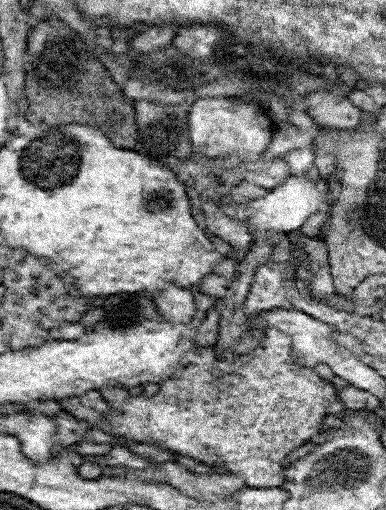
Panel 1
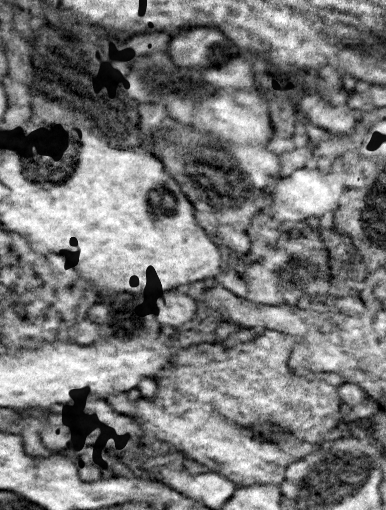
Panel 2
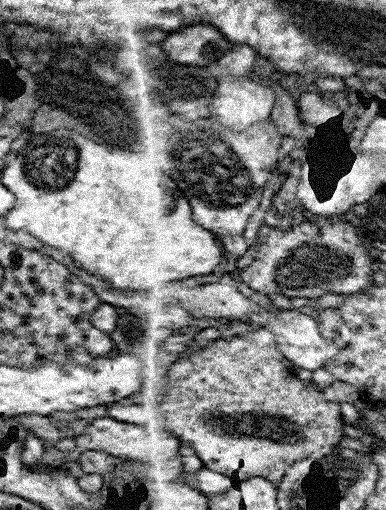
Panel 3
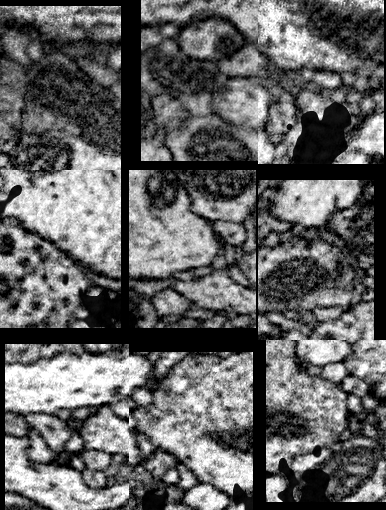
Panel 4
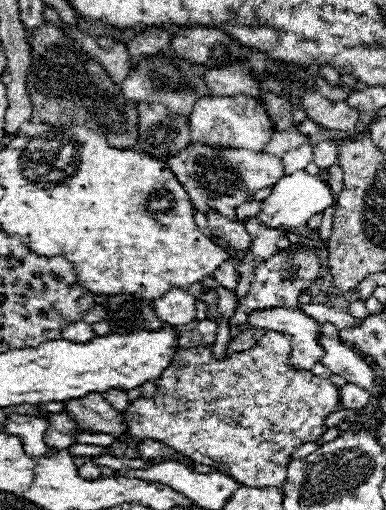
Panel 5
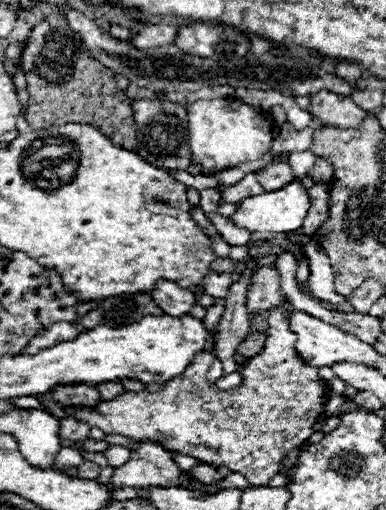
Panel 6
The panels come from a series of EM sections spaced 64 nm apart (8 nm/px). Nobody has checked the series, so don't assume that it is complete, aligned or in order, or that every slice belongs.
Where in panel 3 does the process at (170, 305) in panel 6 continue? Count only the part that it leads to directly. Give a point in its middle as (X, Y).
(165, 318)

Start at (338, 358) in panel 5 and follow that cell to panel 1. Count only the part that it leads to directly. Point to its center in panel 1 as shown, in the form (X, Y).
(344, 366)

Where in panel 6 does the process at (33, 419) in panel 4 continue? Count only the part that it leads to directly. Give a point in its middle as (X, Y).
(72, 430)

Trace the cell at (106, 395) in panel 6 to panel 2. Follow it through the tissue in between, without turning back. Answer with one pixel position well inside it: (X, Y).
(120, 405)

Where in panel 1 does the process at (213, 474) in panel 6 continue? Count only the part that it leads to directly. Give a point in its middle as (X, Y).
(190, 464)

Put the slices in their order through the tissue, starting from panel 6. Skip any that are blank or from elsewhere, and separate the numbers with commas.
6, 1, 5, 2, 4, 3

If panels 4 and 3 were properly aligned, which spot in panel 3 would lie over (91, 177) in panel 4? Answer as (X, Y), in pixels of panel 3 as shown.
(100, 194)

